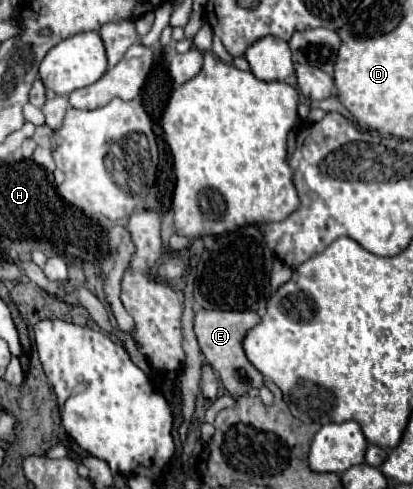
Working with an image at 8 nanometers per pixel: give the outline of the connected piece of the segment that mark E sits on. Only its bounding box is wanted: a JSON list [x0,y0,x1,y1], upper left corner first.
[194,310,262,396]

